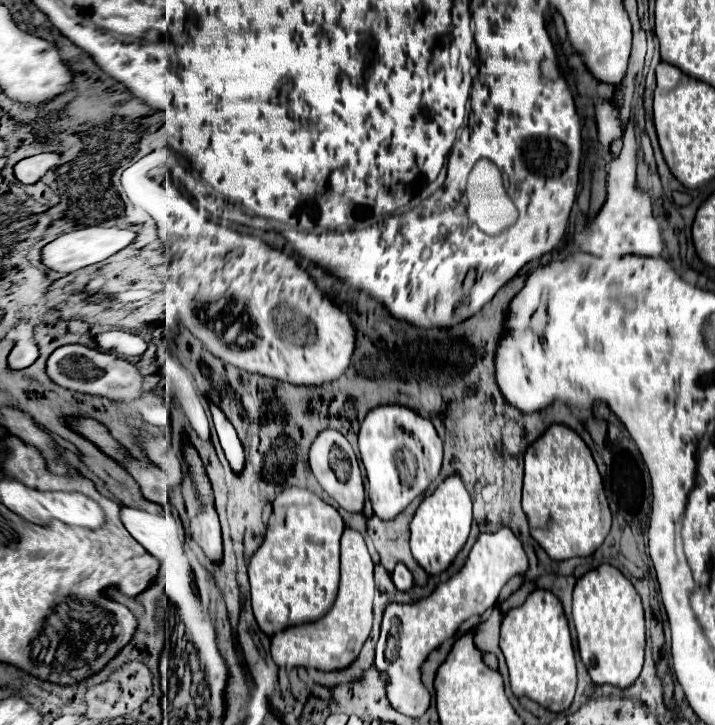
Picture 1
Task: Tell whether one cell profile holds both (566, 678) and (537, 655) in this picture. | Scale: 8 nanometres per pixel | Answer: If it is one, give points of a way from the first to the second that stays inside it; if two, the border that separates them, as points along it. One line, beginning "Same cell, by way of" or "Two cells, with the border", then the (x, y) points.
Same cell, by way of (567, 670)

